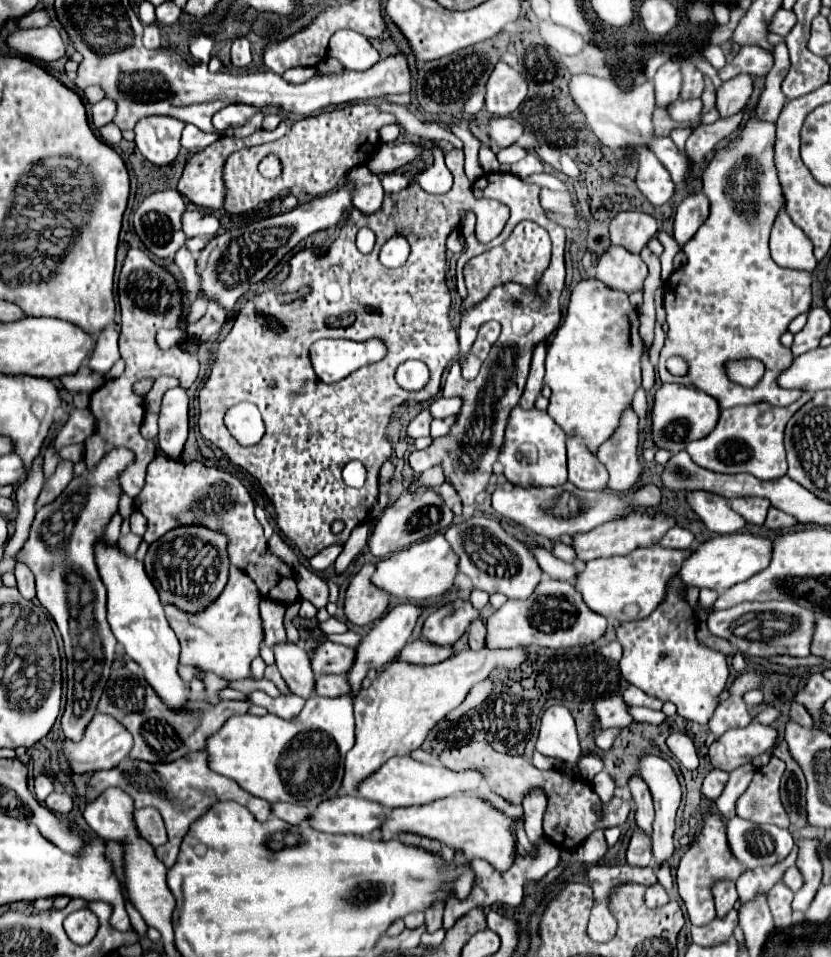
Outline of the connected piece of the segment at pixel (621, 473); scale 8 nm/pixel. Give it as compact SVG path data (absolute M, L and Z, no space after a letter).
M627 407L627 411L623 411L619 427L615 429L615 435L607 443L603 443L597 451L599 461L609 471L607 487L611 491L625 493L637 483L641 475L637 445L639 445L639 417L633 411L633 407Z

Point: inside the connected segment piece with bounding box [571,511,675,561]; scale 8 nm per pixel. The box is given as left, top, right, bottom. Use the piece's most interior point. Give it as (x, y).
(638, 529)

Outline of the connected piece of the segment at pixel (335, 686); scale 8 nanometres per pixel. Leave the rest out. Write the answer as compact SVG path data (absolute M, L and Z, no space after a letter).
M319 675L315 679L315 695L337 697L347 691L349 691L349 685L343 675Z

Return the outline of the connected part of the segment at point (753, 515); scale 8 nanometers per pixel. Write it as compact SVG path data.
M735 497L735 499L731 499L731 509L737 511L747 523L753 523L753 525L763 525L769 507L771 507L771 503L763 497Z

